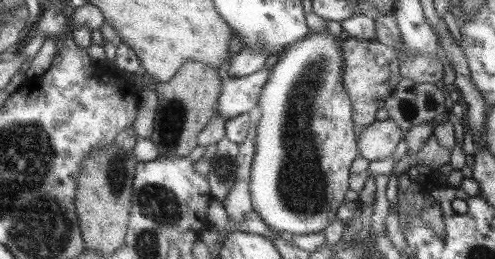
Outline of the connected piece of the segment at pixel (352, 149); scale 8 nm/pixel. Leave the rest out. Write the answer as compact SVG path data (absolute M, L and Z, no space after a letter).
M327 28L311 31L303 40L280 53L264 86L258 104L261 116L256 127L256 153L250 184L254 210L275 232L289 236L322 233L335 222L339 206L345 203L351 166L361 156L353 99L345 90L343 42Z

